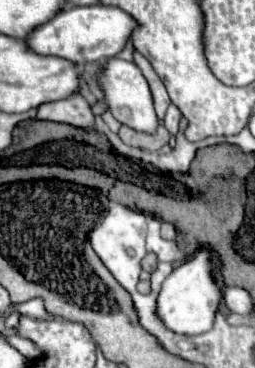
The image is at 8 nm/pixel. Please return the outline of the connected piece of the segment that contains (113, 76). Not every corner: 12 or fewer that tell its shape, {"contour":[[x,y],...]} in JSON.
{"contour":[[112,57],[96,77],[110,113],[154,133],[158,117],[140,69]]}

